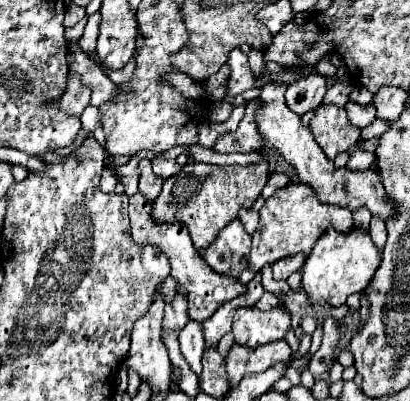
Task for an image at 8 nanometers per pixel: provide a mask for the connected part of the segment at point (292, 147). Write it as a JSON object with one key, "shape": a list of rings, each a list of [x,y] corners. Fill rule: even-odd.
{"shape":[[[269,83],[261,89],[259,101],[263,103],[263,109],[257,113],[257,125],[259,125],[261,135],[265,139],[269,139],[269,145],[275,147],[279,151],[279,155],[295,167],[299,179],[303,183],[309,183],[317,191],[317,195],[323,203],[349,207],[351,211],[355,211],[359,207],[367,207],[373,215],[387,221],[389,215],[393,215],[393,203],[389,203],[389,199],[385,199],[385,187],[381,187],[381,175],[377,175],[377,171],[371,171],[371,169],[367,169],[367,171],[349,171],[343,167],[337,169],[325,157],[321,147],[315,143],[309,127],[301,125],[301,117],[293,115],[293,111],[287,107],[285,89],[287,89],[287,85],[277,85],[277,83]]]}

